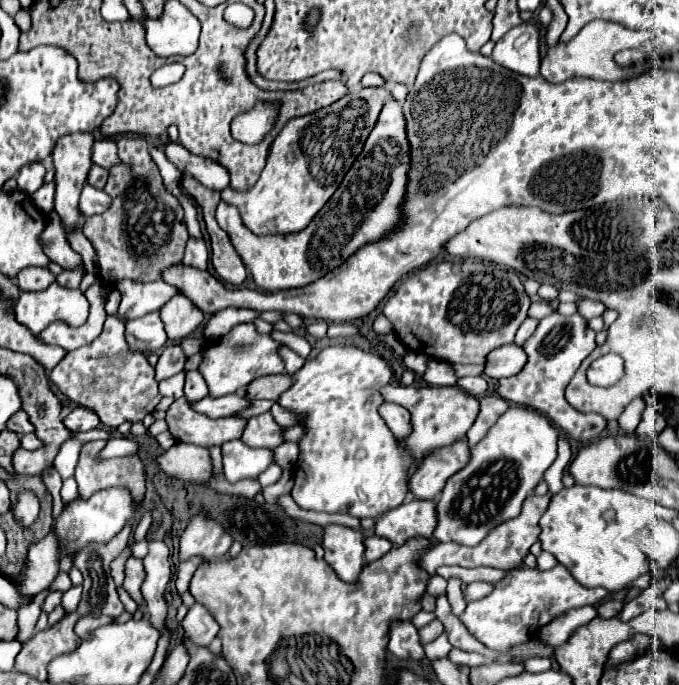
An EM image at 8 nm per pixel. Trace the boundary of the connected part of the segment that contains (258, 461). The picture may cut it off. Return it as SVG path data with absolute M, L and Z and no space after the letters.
M241 440L223 444L223 470L225 478L235 484L245 478L259 478L273 464L273 450L249 448Z

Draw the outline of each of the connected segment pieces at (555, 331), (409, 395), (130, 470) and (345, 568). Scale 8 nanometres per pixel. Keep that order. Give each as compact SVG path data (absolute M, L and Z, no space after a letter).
M553 312L539 322L537 330L523 348L529 360L517 376L499 380L499 396L545 414L577 442L591 442L597 438L607 428L607 420L601 414L583 414L565 400L567 384L571 382L581 362L595 350L595 332L587 326L587 322L579 314L561 316Z
M389 384L381 388L381 396L385 402L401 404L403 408L411 412L411 434L405 436L405 440L399 440L403 452L407 452L413 458L413 464L409 464L407 468L407 484L413 472L417 472L417 464L421 462L421 458L425 458L431 450L447 448L449 444L455 444L457 440L467 438L467 432L479 414L479 400L471 394L465 394L459 386L441 388L441 386Z
M93 440L83 444L81 456L75 468L75 480L79 480L79 496L89 498L109 486L125 486L131 490L135 500L145 494L145 468L139 456L113 458L105 462L95 462L97 452L105 446L105 440Z
M329 524L323 528L325 562L343 582L355 582L363 568L363 534L359 530Z

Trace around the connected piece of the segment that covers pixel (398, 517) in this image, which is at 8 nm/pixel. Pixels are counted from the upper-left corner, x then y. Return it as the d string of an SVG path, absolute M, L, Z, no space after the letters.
M409 500L401 506L397 506L393 512L385 512L381 518L377 518L375 534L387 538L395 546L403 546L411 538L425 538L429 542L435 540L433 532L437 528L437 502L435 500Z

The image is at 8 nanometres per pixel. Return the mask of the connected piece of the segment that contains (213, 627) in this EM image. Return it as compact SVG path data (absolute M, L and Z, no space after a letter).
M193 604L189 608L189 612L183 618L181 626L185 630L183 640L187 640L187 642L191 642L195 646L207 646L215 638L217 630L219 630L219 624L211 618L211 614L205 612L205 608L201 608L197 604Z

